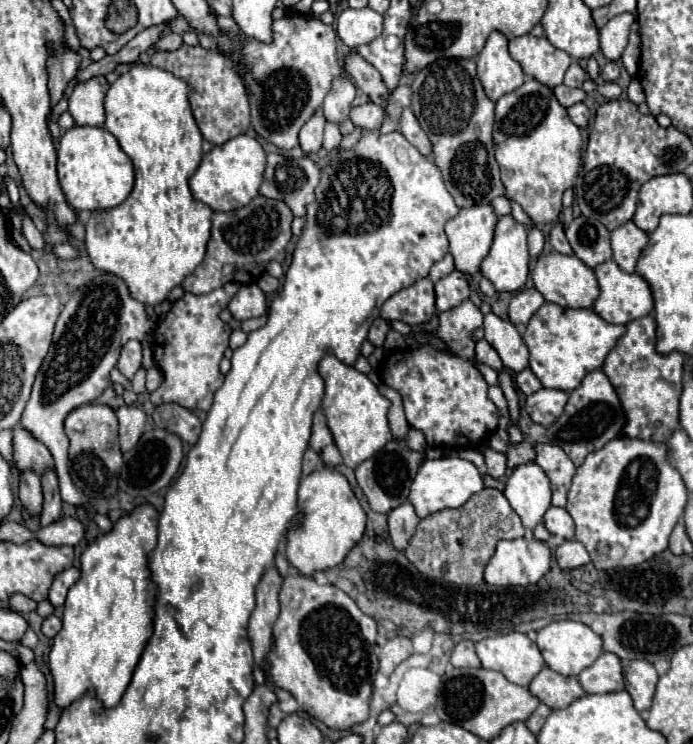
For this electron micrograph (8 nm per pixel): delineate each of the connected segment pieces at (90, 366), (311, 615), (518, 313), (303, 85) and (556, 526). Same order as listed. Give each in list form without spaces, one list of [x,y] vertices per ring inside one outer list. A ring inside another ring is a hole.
[[[101,274],[89,280],[87,284],[79,286],[69,298],[69,302],[63,306],[61,316],[55,324],[53,344],[41,364],[41,370],[37,372],[31,398],[21,416],[21,426],[27,428],[53,454],[59,486],[65,486],[61,488],[63,502],[73,506],[83,506],[87,512],[93,512],[93,506],[87,500],[87,496],[83,496],[69,478],[69,470],[67,470],[69,440],[63,430],[63,422],[67,414],[83,404],[97,400],[103,394],[103,390],[111,384],[109,372],[117,366],[121,346],[127,340],[137,338],[139,342],[151,342],[153,332],[155,332],[155,320],[147,316],[145,304],[137,302],[129,294],[125,282],[113,274]]]
[[[295,574],[283,580],[279,592],[281,612],[273,624],[273,646],[267,654],[269,670],[267,676],[275,686],[289,690],[299,706],[313,718],[321,720],[331,728],[351,728],[367,720],[369,716],[369,698],[373,690],[373,676],[379,668],[377,658],[377,624],[371,616],[363,614],[359,606],[337,586],[317,584],[313,578]]]
[[[523,288],[509,302],[509,320],[515,326],[525,326],[529,322],[529,318],[543,304],[545,304],[545,298],[537,288]]]
[[[219,16],[217,26],[219,34],[227,36],[243,56],[243,68],[247,70],[243,78],[249,90],[251,126],[255,132],[277,148],[289,150],[297,146],[301,126],[321,108],[331,90],[331,80],[343,72],[337,62],[337,34],[333,26],[323,24],[315,16],[283,16],[271,26],[273,40],[269,44],[241,34],[233,18]]]
[[[551,506],[545,516],[543,516],[543,522],[545,522],[545,528],[555,534],[555,536],[561,536],[565,540],[571,540],[573,534],[575,534],[575,526],[573,526],[573,518],[569,516],[569,512],[565,508],[557,508],[557,506]]]

